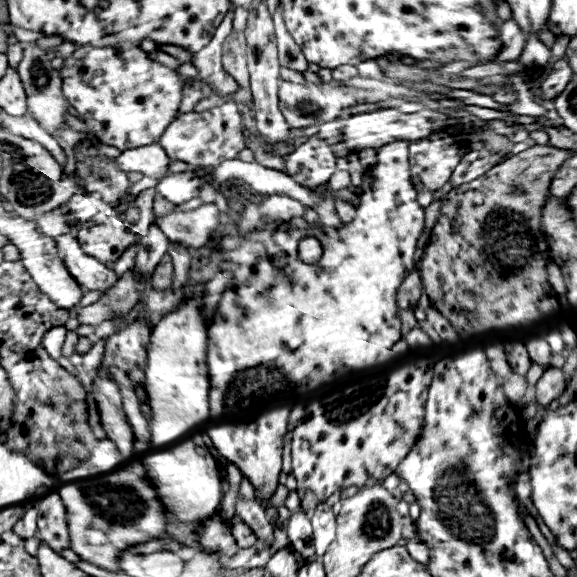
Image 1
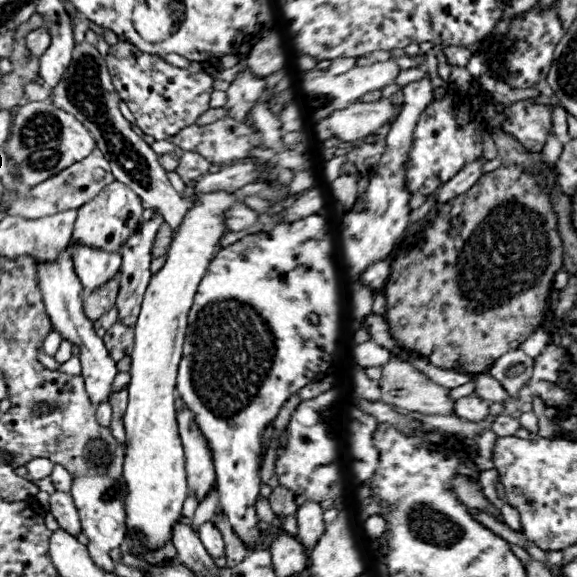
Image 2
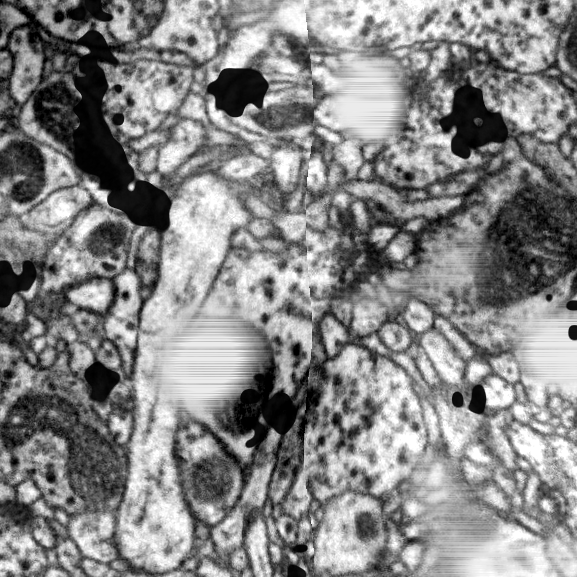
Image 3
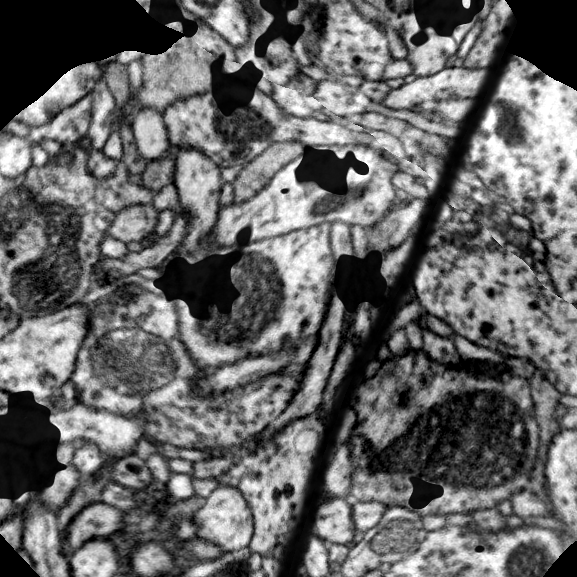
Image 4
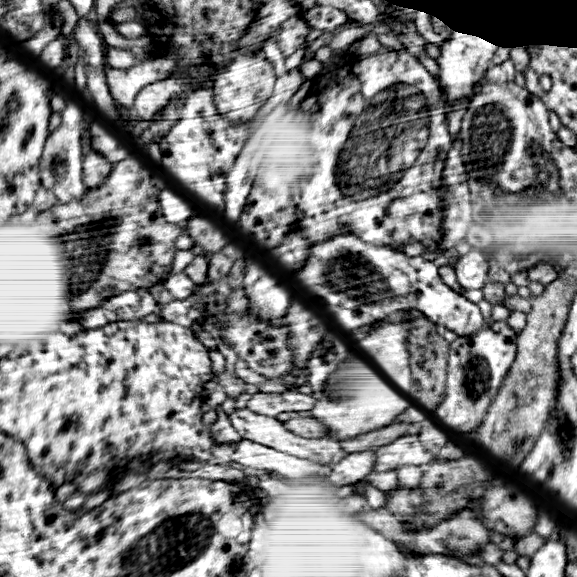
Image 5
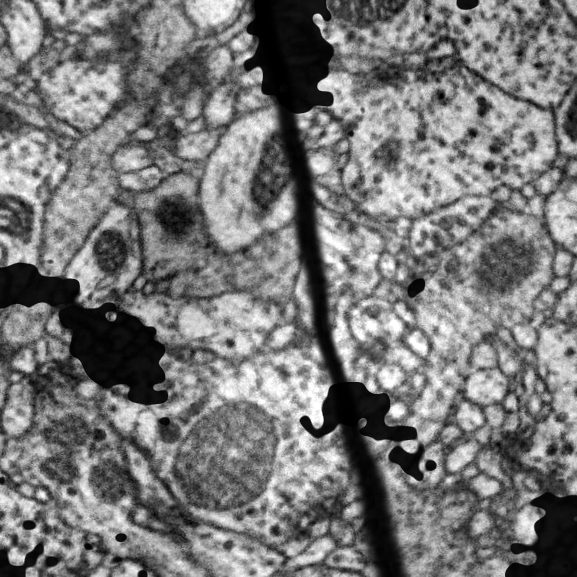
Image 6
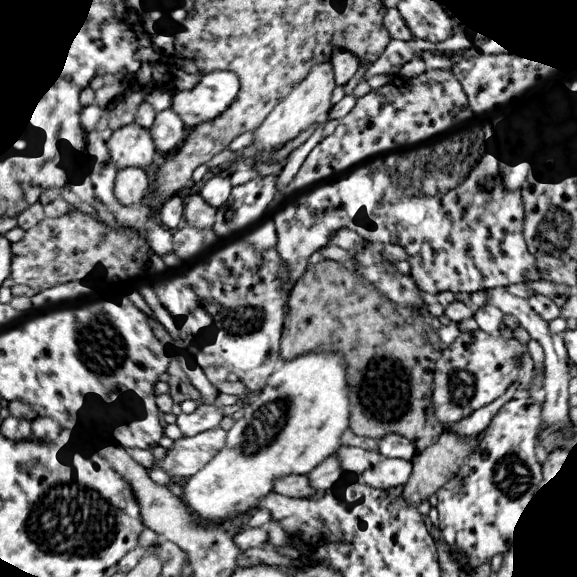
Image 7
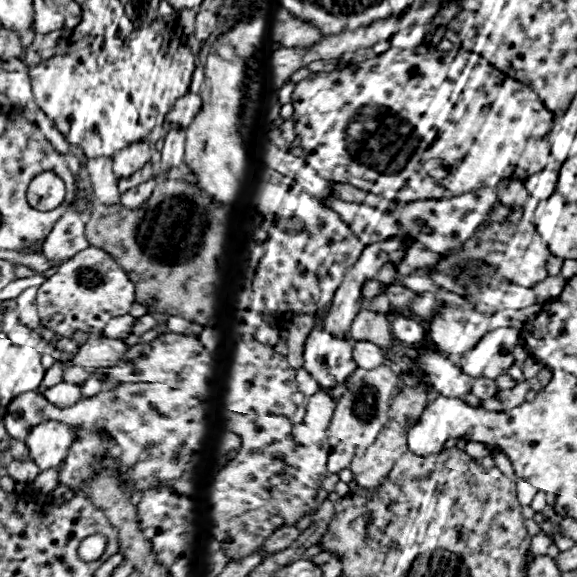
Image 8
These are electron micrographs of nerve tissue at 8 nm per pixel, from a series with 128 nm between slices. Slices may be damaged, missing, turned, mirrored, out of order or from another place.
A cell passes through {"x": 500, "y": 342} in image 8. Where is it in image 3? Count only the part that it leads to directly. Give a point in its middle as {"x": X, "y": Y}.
{"x": 495, "y": 394}

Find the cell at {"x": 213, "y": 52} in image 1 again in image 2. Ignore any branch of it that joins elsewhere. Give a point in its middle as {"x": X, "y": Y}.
{"x": 244, "y": 91}

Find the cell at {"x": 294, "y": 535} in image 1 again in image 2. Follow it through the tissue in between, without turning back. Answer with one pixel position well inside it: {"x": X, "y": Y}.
{"x": 289, "y": 561}

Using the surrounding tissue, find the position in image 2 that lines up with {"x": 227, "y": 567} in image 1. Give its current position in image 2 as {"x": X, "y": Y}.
{"x": 187, "y": 556}

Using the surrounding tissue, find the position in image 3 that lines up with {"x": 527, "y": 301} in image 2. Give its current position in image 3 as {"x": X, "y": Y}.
{"x": 555, "y": 285}

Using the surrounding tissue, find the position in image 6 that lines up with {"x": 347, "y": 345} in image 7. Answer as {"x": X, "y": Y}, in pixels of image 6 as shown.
{"x": 229, "y": 242}

